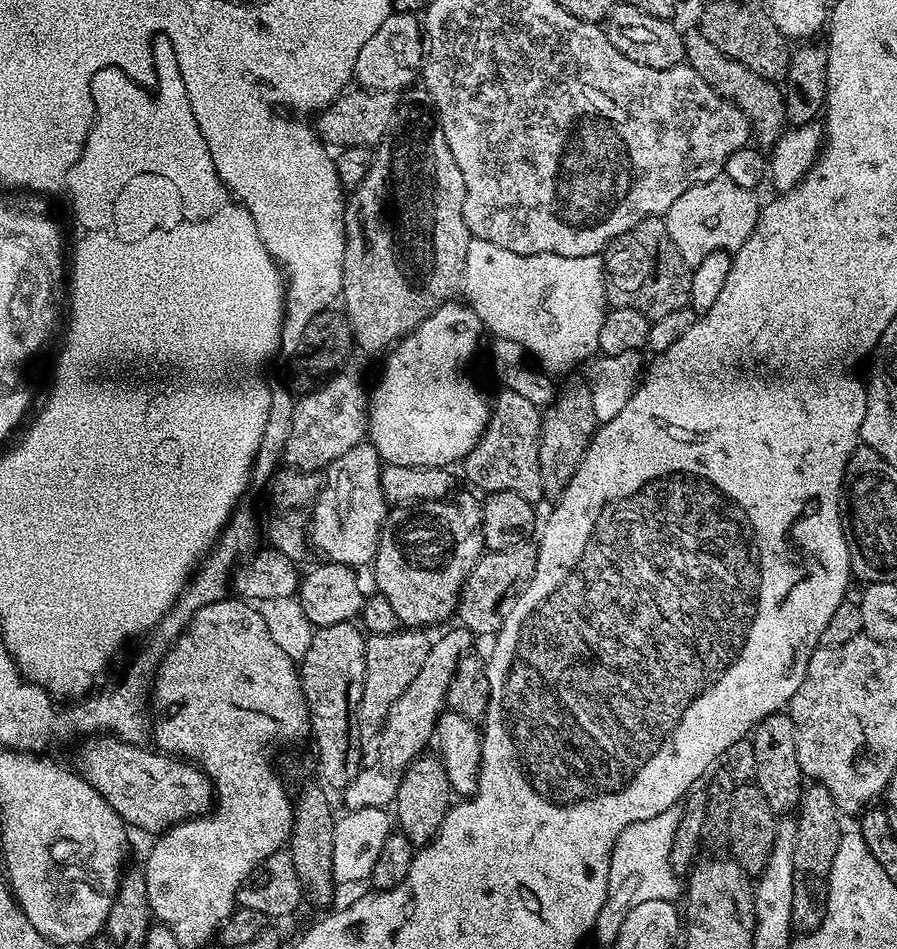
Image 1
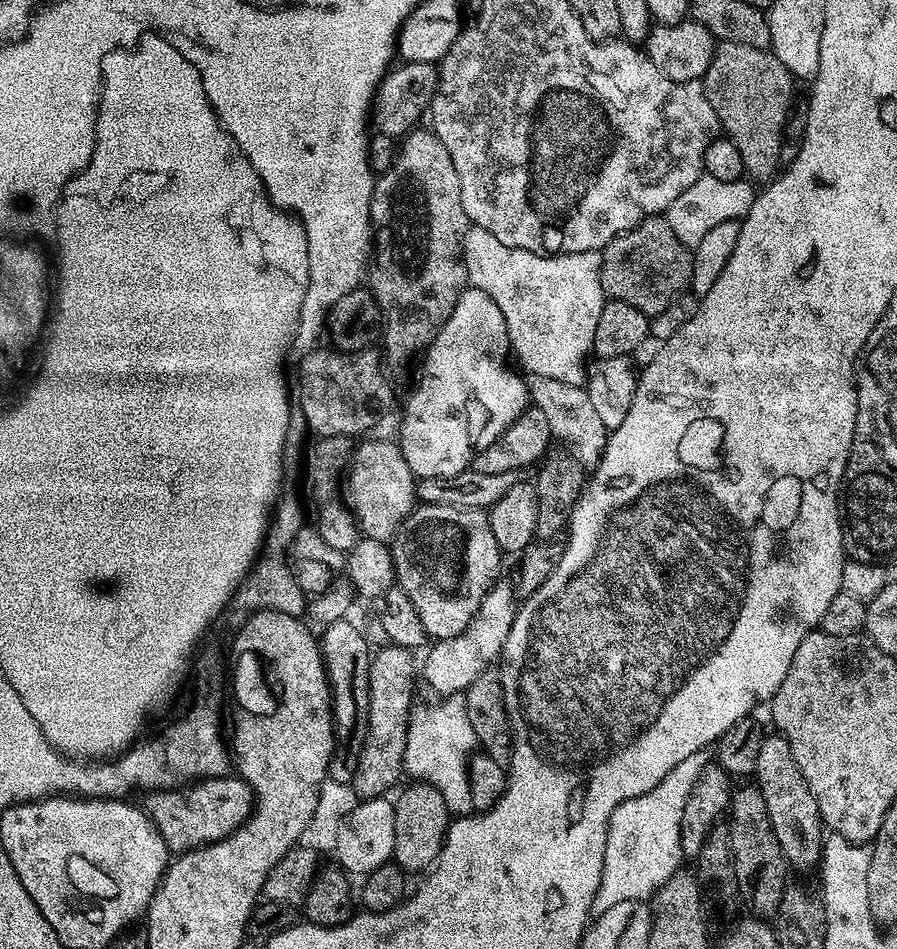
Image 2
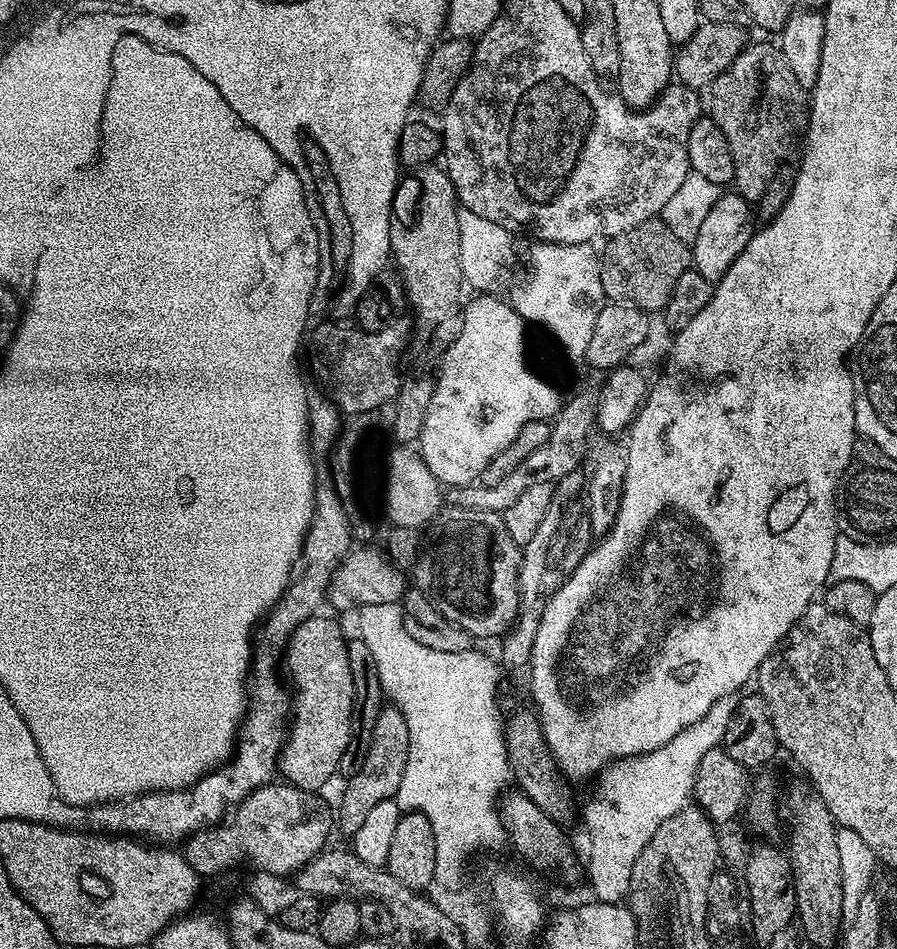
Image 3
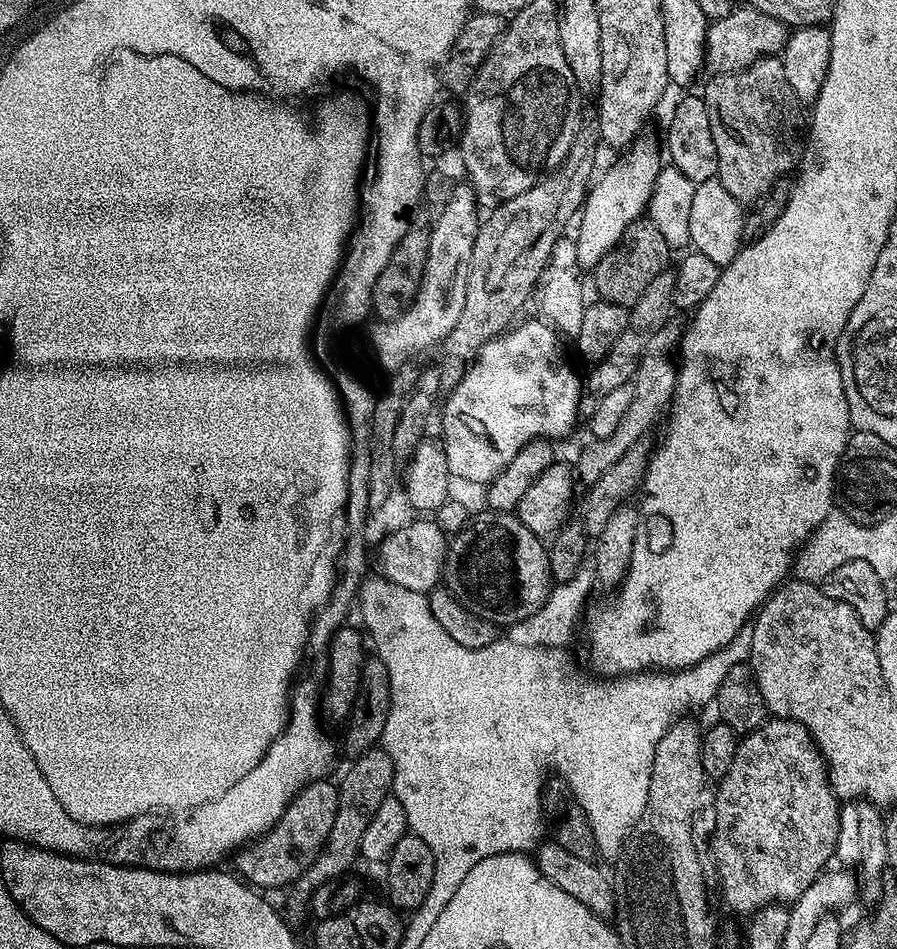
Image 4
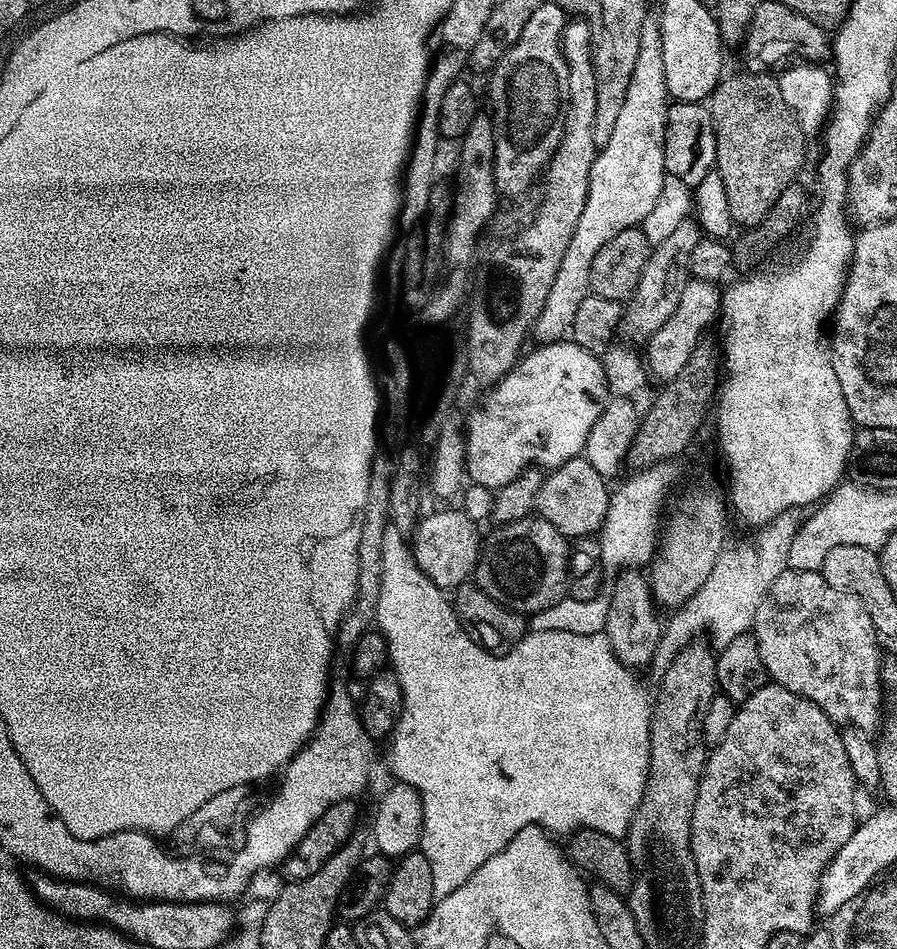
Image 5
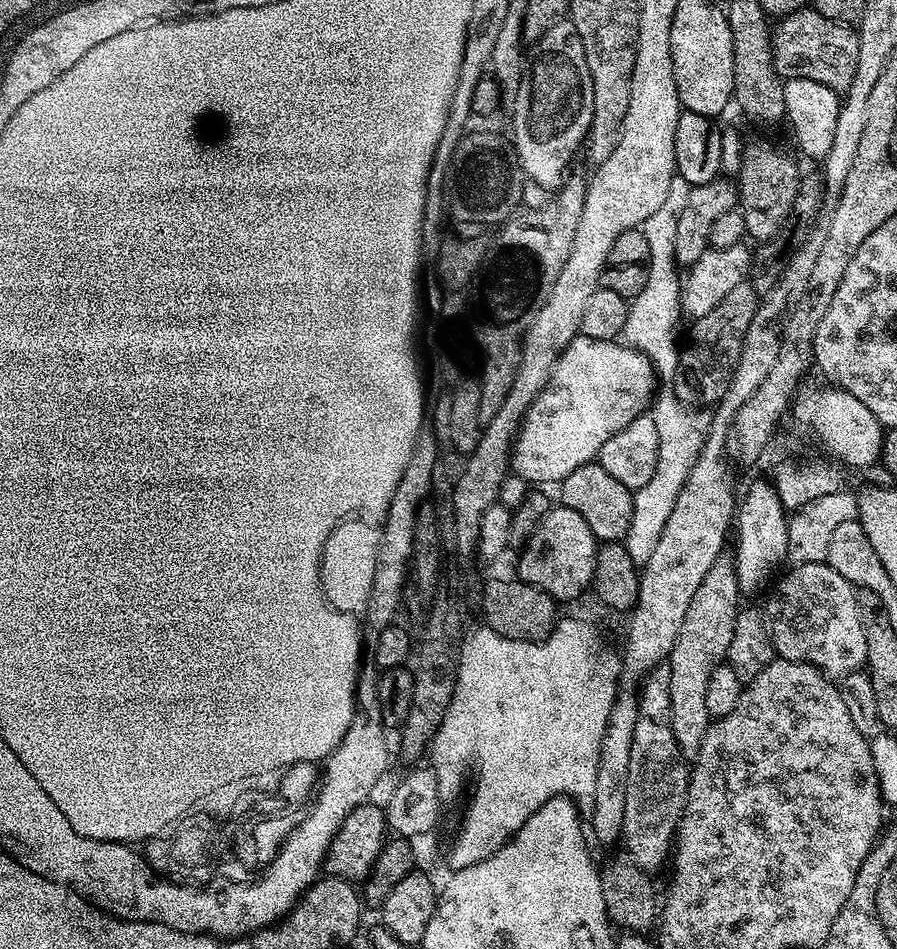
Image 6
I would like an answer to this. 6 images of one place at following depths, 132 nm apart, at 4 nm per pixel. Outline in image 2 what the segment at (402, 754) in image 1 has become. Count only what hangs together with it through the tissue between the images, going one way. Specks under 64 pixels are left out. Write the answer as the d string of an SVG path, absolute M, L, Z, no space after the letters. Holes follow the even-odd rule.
M504 578L497 579L492 588L482 598L482 606L478 614L454 638L435 641L427 649L428 657L422 660L422 680L428 683L432 692L437 692L437 697L447 698L463 693L464 689L478 678L486 669L493 667L501 659L506 646L506 634L510 634L510 626L514 626L514 618L518 611L518 593L511 583Z

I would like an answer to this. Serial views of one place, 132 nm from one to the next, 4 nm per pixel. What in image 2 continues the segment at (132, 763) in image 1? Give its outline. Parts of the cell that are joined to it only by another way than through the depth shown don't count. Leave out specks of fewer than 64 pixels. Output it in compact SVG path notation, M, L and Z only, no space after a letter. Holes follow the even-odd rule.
M236 774L215 776L213 780L203 779L179 788L152 790L145 796L148 797L142 801L142 807L154 822L158 834L162 834L168 851L172 854L203 848L205 844L213 844L230 834L234 834L234 830L238 830L251 816L254 807L252 787Z

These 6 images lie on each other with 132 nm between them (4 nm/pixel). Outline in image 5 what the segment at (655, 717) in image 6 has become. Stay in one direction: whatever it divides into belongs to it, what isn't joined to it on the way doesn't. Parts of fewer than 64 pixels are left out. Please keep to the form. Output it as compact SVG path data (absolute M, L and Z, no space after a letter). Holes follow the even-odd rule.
M624 570L616 577L610 588L610 606L603 628L616 657L633 670L641 670L655 661L662 635L662 624L656 621L658 608L649 581L642 573L640 570Z

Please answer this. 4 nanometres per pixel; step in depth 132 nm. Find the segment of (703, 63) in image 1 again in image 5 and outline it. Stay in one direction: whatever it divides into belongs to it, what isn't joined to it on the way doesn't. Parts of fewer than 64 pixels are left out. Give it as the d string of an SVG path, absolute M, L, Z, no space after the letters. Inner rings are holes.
M740 70L737 76L725 75L711 94L706 107L714 122L714 138L716 139L715 172L721 176L726 190L733 225L741 229L752 228L766 214L770 214L770 206L778 202L778 194L786 190L797 179L800 167L804 164L804 143L806 137L802 126L798 126L798 118L786 106L786 98L782 98L780 81L771 71L750 72Z

